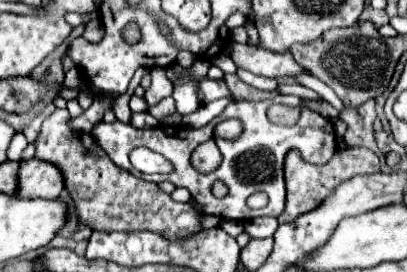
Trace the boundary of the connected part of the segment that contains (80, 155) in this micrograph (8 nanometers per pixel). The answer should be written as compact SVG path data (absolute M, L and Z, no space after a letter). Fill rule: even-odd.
M56 109L34 141L36 159L56 165L64 177L64 187L74 199L74 211L82 225L98 231L152 231L168 241L178 241L202 231L202 215L190 203L174 203L156 183L134 177L110 161L98 141L70 125L68 109Z

